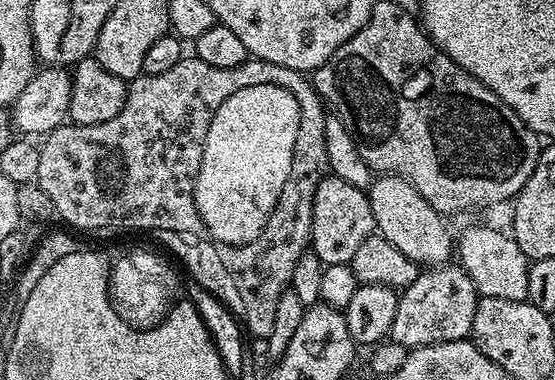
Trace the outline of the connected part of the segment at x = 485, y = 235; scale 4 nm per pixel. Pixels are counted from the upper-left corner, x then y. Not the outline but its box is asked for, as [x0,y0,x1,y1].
[458,227,529,301]

